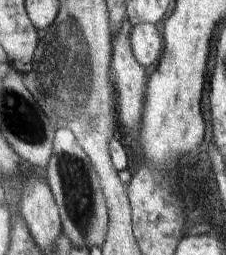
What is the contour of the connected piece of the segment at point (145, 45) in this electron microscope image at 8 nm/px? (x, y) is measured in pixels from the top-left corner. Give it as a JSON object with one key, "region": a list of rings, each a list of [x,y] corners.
{"region":[[[150,23],[134,25],[128,35],[128,43],[130,43],[130,53],[132,53],[134,61],[142,69],[150,67],[154,61],[160,59],[162,43],[160,43],[156,25],[150,25]]]}

